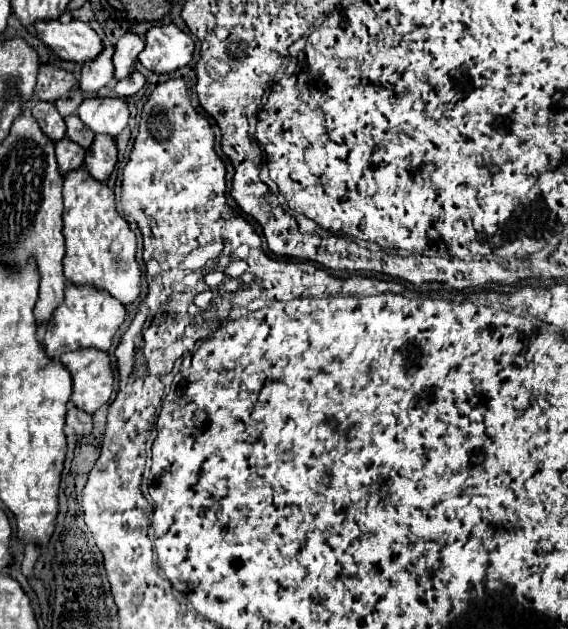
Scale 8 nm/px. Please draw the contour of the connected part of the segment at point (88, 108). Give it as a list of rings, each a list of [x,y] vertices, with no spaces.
[[[119,97],[87,99],[81,103],[77,115],[93,133],[107,133],[113,139],[123,133],[129,123],[127,103]]]

